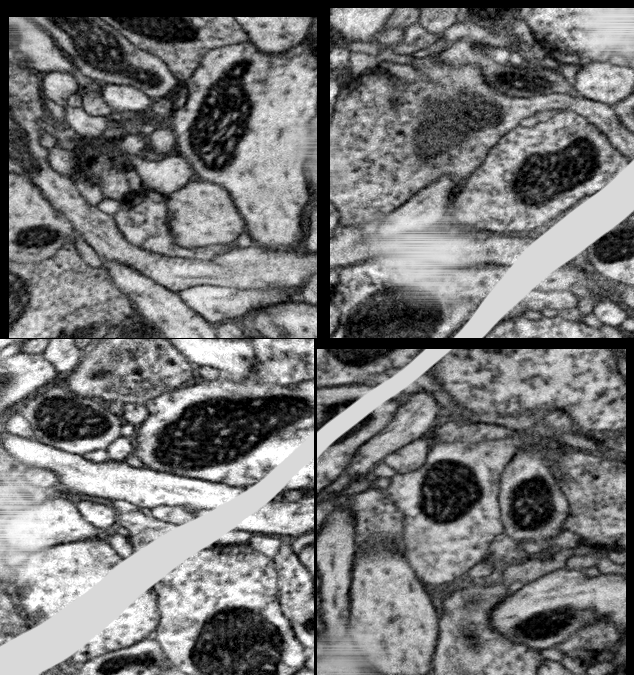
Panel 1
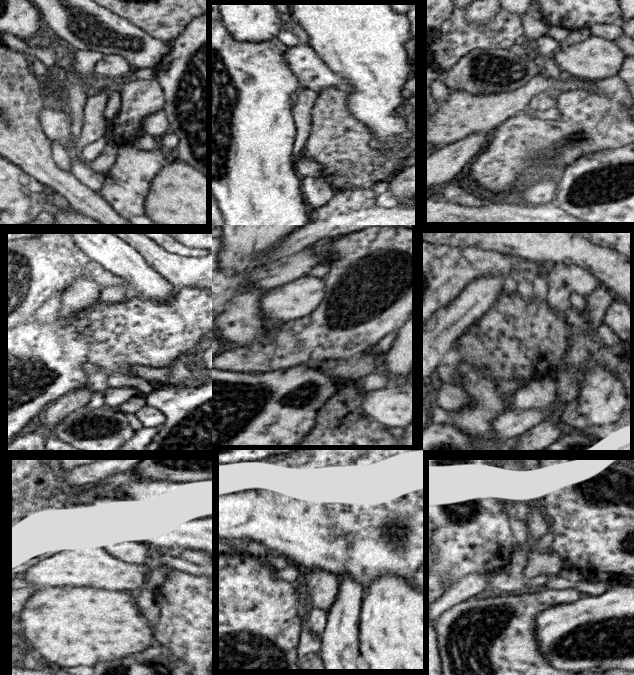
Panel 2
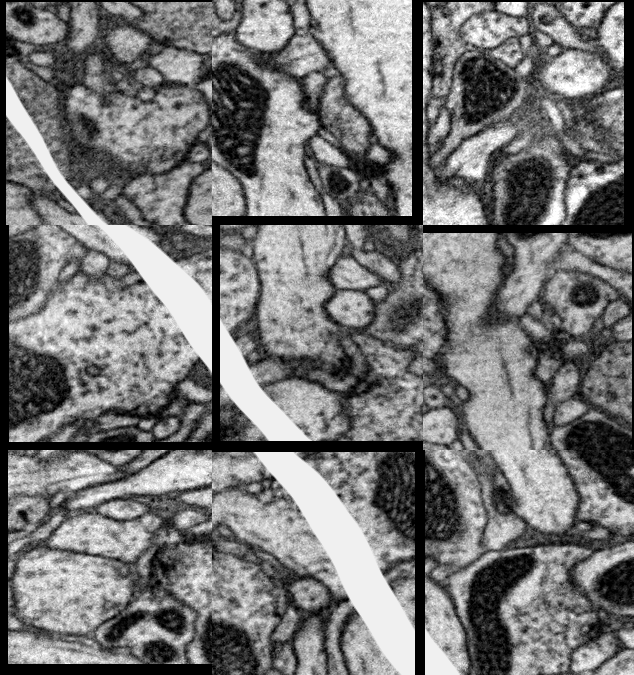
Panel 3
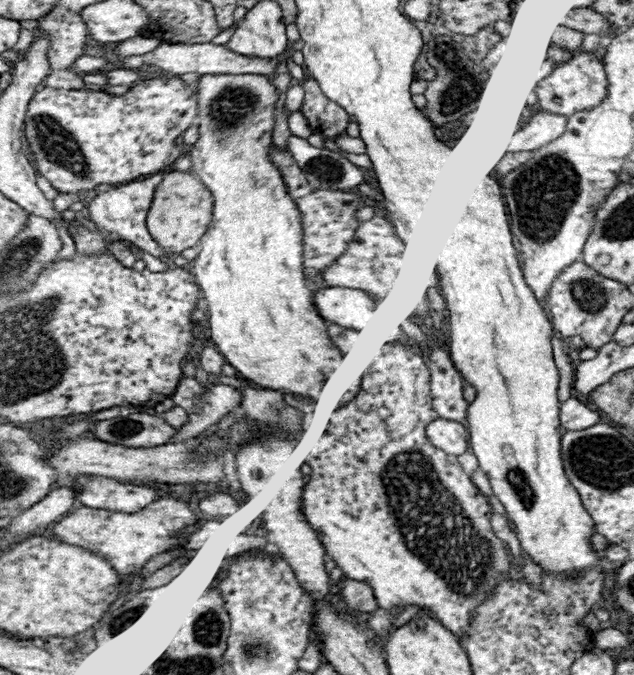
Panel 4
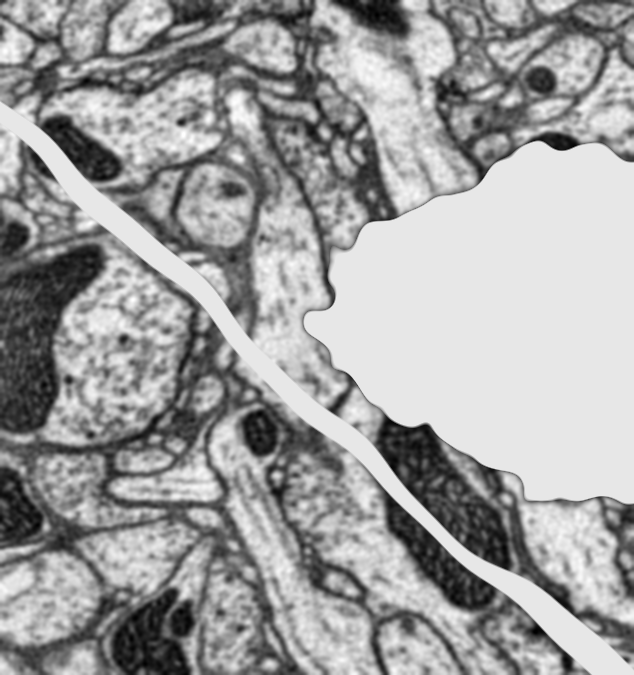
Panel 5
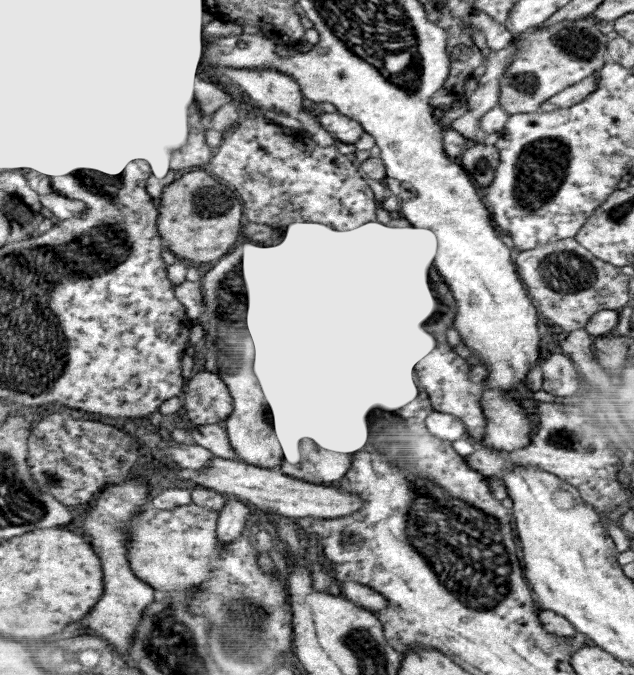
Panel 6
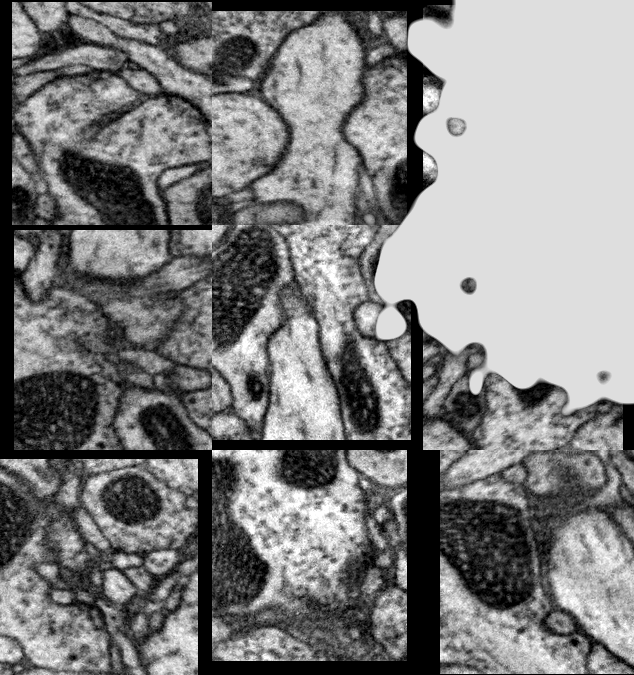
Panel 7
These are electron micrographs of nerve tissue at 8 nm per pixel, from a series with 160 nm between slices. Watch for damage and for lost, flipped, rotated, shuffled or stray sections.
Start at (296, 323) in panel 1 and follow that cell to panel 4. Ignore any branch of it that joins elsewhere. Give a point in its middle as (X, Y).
(351, 309)

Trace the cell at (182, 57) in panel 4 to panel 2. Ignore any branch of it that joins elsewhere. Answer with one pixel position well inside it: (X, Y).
(313, 72)

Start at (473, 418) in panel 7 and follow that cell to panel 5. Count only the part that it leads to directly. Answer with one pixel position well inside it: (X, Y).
(488, 149)

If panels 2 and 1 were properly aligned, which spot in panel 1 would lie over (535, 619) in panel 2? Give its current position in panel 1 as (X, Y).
(530, 593)

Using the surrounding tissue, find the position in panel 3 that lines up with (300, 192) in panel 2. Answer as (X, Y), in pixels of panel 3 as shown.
(317, 186)

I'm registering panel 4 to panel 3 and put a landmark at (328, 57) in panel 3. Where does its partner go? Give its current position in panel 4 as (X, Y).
(315, 51)

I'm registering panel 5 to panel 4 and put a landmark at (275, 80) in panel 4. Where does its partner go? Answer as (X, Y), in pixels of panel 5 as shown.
(285, 74)

